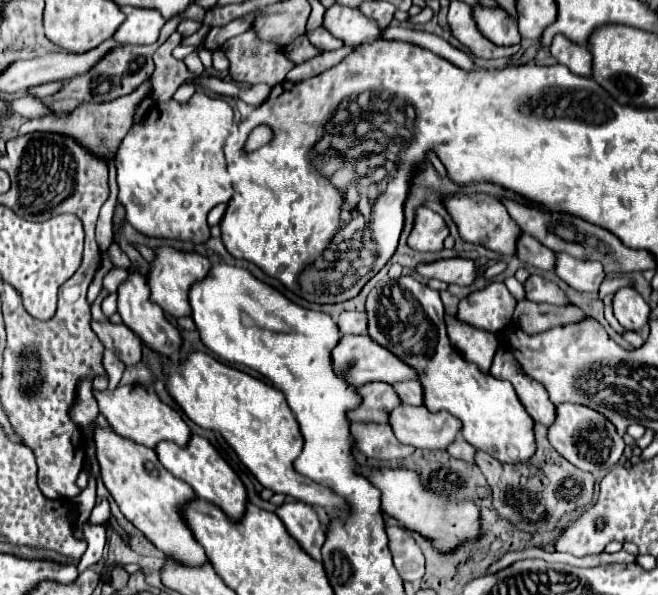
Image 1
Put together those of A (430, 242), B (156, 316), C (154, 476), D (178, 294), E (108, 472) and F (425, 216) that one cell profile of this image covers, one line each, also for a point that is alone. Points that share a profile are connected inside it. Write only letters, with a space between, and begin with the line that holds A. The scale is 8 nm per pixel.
A F
B
C E
D

